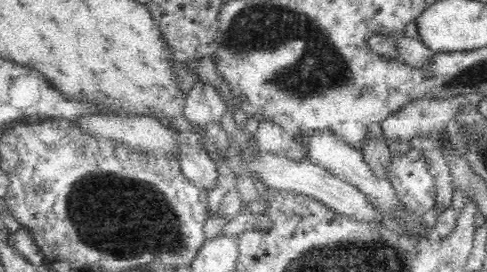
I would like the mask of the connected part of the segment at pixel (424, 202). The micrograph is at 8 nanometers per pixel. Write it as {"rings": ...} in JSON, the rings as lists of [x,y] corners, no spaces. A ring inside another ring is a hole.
{"rings":[[[412,147],[404,154],[391,153],[390,164],[387,166],[387,177],[392,181],[398,197],[418,216],[422,216],[427,210],[436,206],[436,182],[430,172],[430,160],[420,150]]]}

